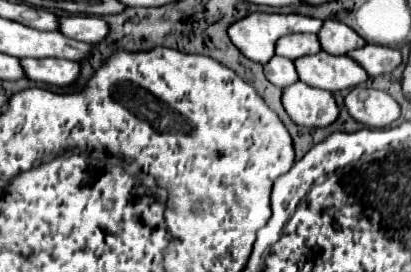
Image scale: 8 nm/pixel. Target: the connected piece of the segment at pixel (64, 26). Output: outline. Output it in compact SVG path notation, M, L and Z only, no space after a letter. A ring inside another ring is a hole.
M59 16L59 32L73 40L97 44L107 36L107 22L97 16Z

